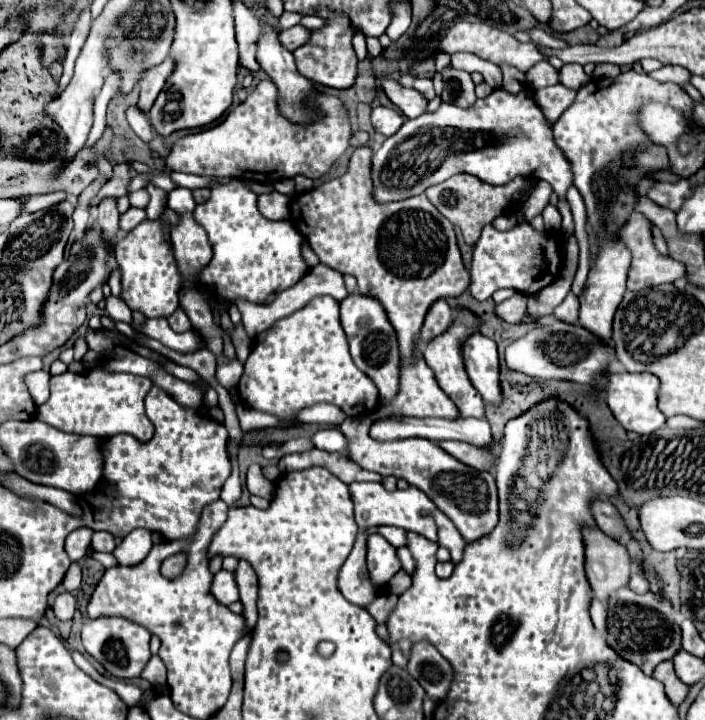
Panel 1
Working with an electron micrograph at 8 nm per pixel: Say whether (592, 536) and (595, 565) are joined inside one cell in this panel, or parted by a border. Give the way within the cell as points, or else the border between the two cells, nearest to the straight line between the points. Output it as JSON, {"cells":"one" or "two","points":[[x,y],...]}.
{"cells":"one","points":[[593,552]]}

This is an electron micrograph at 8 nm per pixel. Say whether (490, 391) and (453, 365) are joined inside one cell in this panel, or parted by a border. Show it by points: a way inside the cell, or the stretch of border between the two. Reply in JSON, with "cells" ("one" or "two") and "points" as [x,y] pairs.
{"cells":"two","points":[[479,330],[475,330],[463,342],[462,351],[466,373],[476,391],[482,396],[485,404]]}

